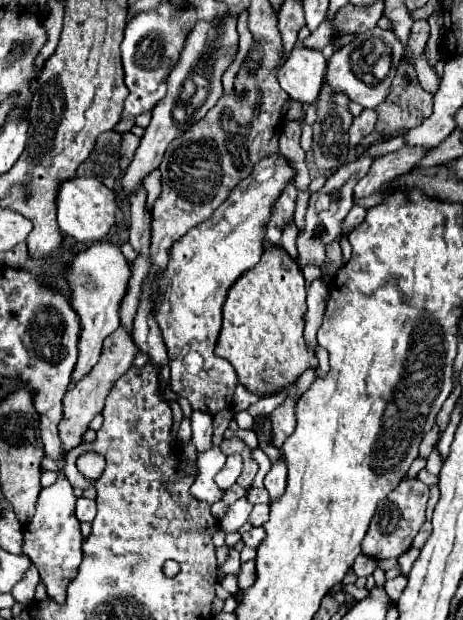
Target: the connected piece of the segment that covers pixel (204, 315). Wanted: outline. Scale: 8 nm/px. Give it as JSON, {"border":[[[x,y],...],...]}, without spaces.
{"border":[[[272,153],[258,161],[252,173],[242,179],[228,199],[202,225],[190,229],[172,245],[170,263],[158,277],[158,283],[170,287],[170,311],[156,311],[170,359],[170,385],[178,397],[186,397],[196,411],[216,411],[232,405],[232,395],[238,385],[234,367],[214,355],[214,345],[222,327],[222,305],[228,289],[242,273],[252,269],[264,251],[266,223],[282,189],[296,177],[296,169],[282,153]]]}

